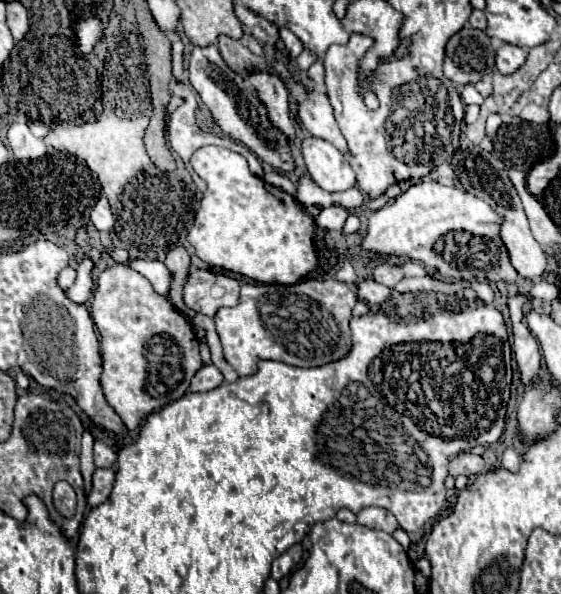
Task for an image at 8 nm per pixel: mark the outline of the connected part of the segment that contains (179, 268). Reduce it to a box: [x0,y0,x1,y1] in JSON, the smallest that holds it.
[164,247,190,305]

